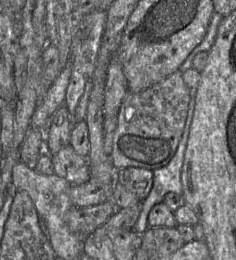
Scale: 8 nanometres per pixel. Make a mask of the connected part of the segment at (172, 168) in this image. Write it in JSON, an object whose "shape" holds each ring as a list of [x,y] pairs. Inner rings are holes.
{"shape":[[[190,99],[188,115],[176,152],[169,163],[161,168],[153,170],[153,186],[149,195],[142,201],[142,209],[133,229],[139,235],[143,235],[149,228],[148,215],[152,207],[164,201],[168,192],[174,192],[182,196],[181,171],[184,155],[189,138],[189,130],[194,112],[195,99]]]}

